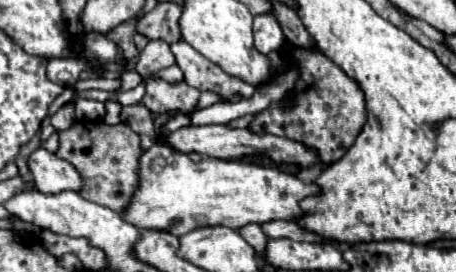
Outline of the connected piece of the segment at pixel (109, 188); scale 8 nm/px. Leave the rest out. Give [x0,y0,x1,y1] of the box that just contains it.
[57,121,143,213]

